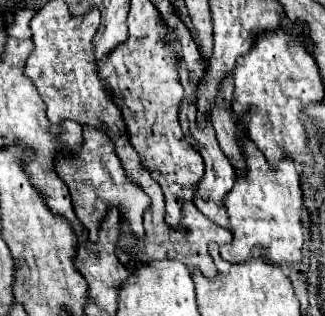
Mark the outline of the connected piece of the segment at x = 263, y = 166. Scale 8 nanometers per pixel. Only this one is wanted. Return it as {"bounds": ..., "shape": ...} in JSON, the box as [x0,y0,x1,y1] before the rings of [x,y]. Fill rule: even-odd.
{"bounds":[221,128,303,266],"shape":[[[243,128],[241,130],[241,144],[243,152],[247,156],[247,170],[249,174],[245,178],[237,178],[233,190],[225,196],[225,206],[229,212],[229,222],[233,230],[233,242],[227,246],[221,246],[221,258],[229,264],[243,264],[253,258],[253,252],[257,250],[269,264],[275,266],[293,266],[301,264],[303,254],[303,224],[301,224],[301,212],[303,212],[303,194],[301,194],[301,182],[299,172],[291,158],[283,158],[275,168],[271,168],[265,162],[265,156],[253,148],[249,140],[245,140]]]}

